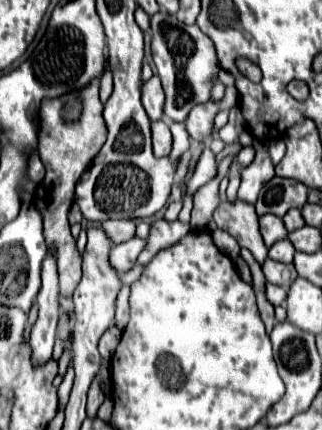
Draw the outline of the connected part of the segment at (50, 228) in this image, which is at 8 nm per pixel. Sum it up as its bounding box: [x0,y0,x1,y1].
[35,99,107,299]

